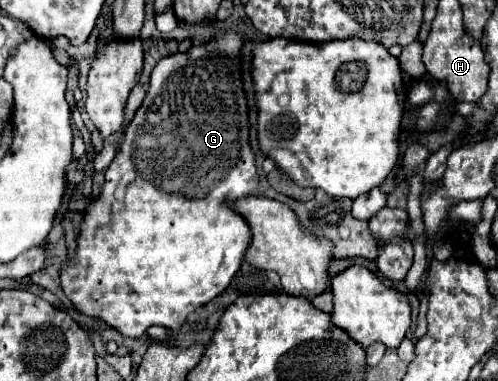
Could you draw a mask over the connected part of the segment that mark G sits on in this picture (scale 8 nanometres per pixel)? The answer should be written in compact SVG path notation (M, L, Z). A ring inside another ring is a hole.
M224 31L214 43L202 45L202 47L192 47L186 53L174 53L170 57L164 57L158 61L158 65L152 71L152 79L146 91L146 97L136 111L132 123L126 129L126 137L120 145L120 151L116 153L114 161L104 173L104 183L100 187L100 193L94 197L94 201L88 205L80 231L76 235L76 253L66 255L64 263L60 265L60 287L64 295L74 303L74 307L92 319L100 319L124 337L140 337L146 333L150 325L160 325L172 331L178 331L186 317L196 311L200 305L206 305L214 297L218 297L236 271L240 269L244 261L244 249L248 247L250 241L250 229L248 223L234 213L228 207L226 197L232 197L234 201L252 195L258 187L256 181L256 165L254 165L254 153L250 149L248 141L248 109L246 109L246 95L242 89L242 79L240 79L240 47L242 47L242 37L234 31Z

